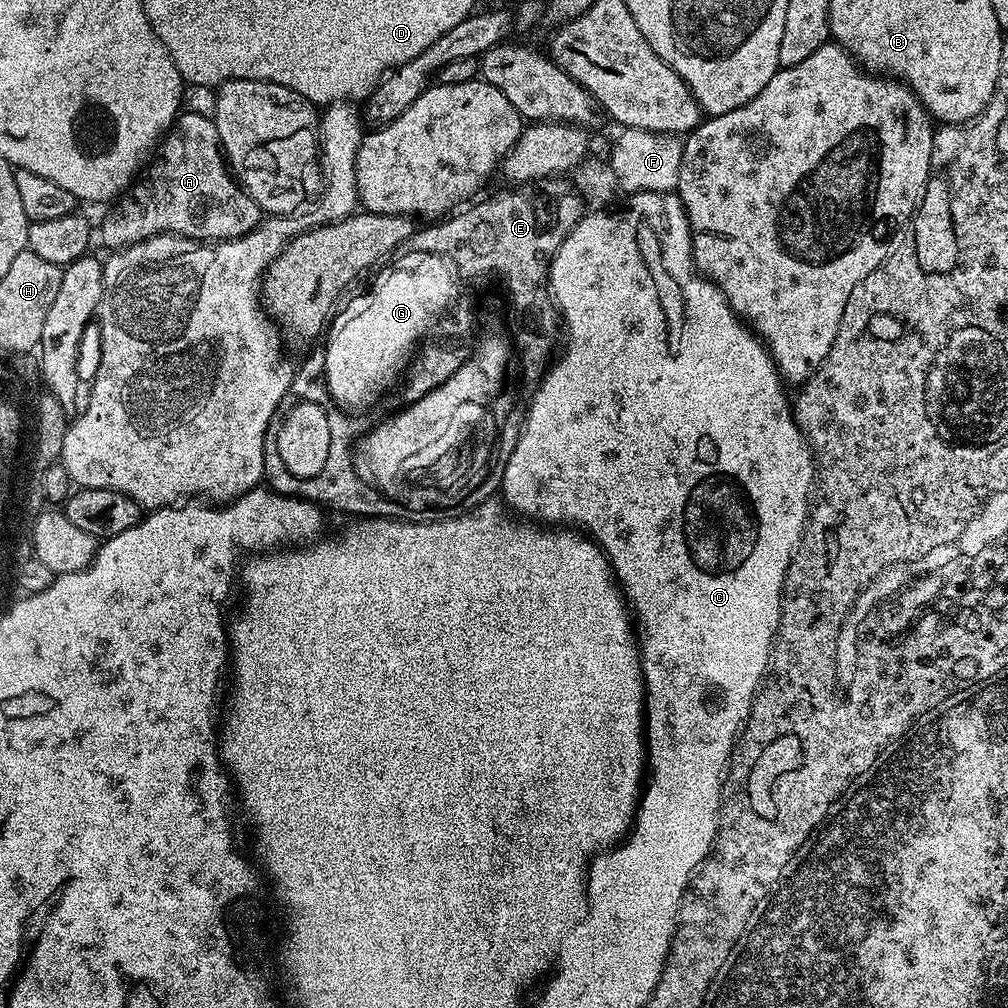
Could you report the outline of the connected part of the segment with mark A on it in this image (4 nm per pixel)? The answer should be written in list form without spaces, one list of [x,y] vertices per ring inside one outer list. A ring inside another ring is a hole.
[[[187,110],[181,111],[172,121],[171,128],[160,141],[143,175],[109,208],[112,209],[105,214],[100,228],[98,224],[98,240],[101,240],[108,250],[129,248],[132,244],[151,236],[165,234],[189,236],[191,240],[201,242],[236,240],[239,236],[254,231],[262,219],[260,208],[240,187],[226,163],[215,119],[211,115],[203,116],[200,112],[187,112]]]

